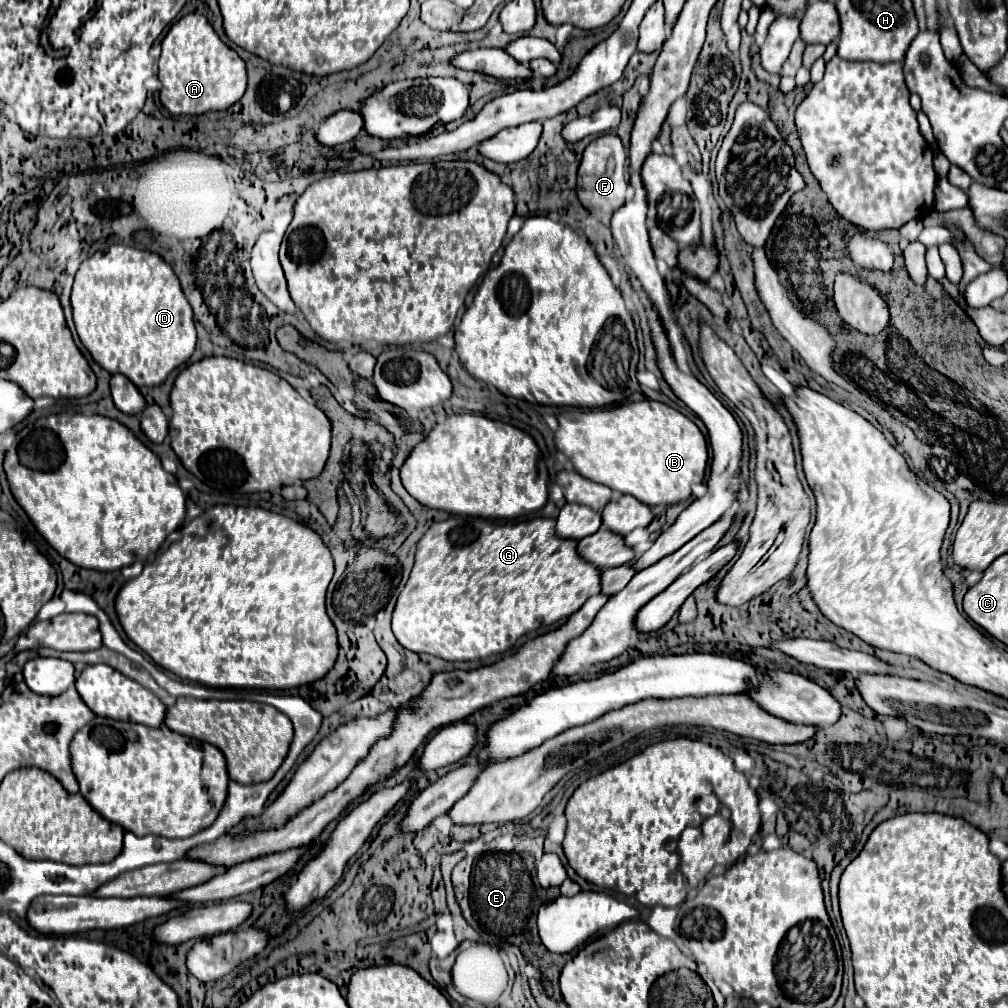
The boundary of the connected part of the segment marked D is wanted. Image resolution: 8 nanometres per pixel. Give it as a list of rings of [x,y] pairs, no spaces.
[[[113,244],[107,250],[95,252],[87,258],[73,282],[71,292],[73,320],[83,346],[91,352],[93,360],[111,374],[127,376],[137,388],[159,386],[175,366],[181,366],[195,352],[197,332],[193,324],[193,310],[179,286],[173,268],[155,252]]]

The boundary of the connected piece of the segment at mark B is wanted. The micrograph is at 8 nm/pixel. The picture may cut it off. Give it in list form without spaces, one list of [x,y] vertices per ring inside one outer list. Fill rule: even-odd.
[[[641,400],[631,404],[621,404],[607,410],[589,410],[577,412],[569,410],[557,416],[559,428],[553,434],[553,442],[559,452],[563,452],[577,474],[583,478],[609,486],[621,494],[635,496],[647,506],[657,504],[675,504],[683,498],[691,496],[691,486],[701,484],[707,466],[707,442],[701,430],[681,412],[673,410],[671,406],[655,400]]]

